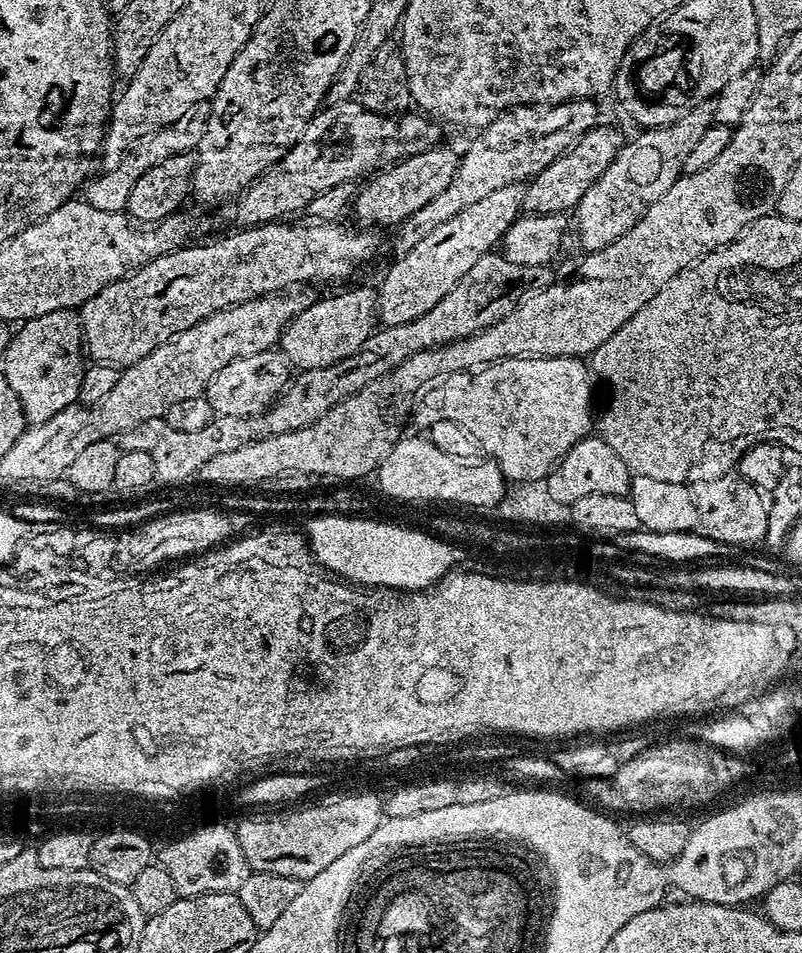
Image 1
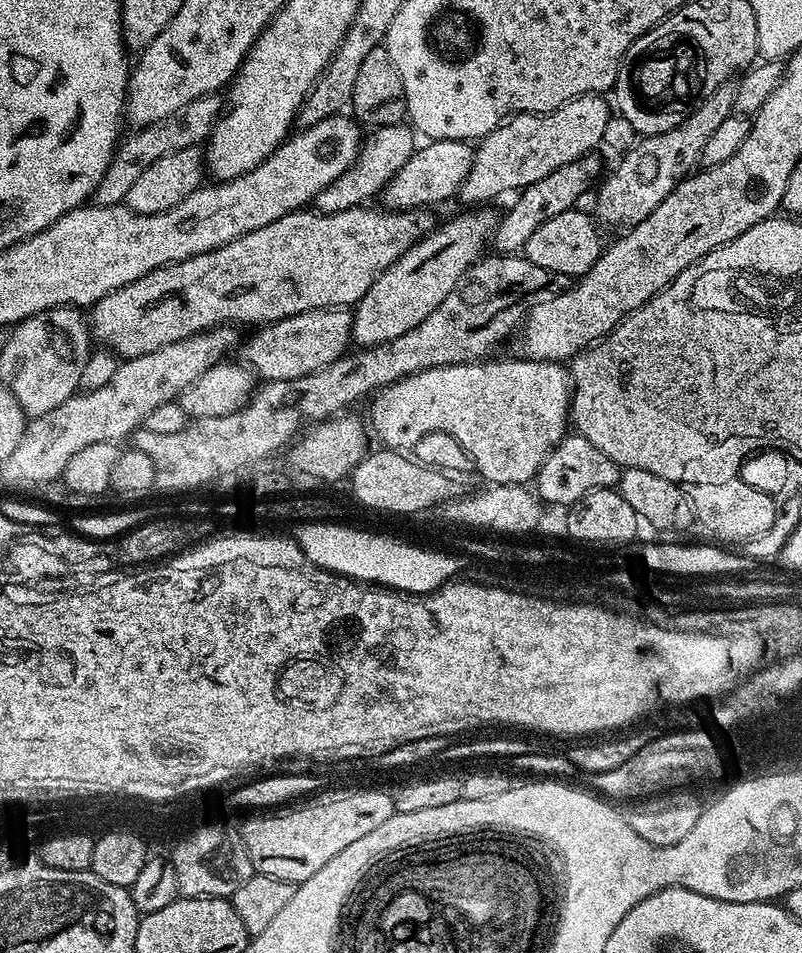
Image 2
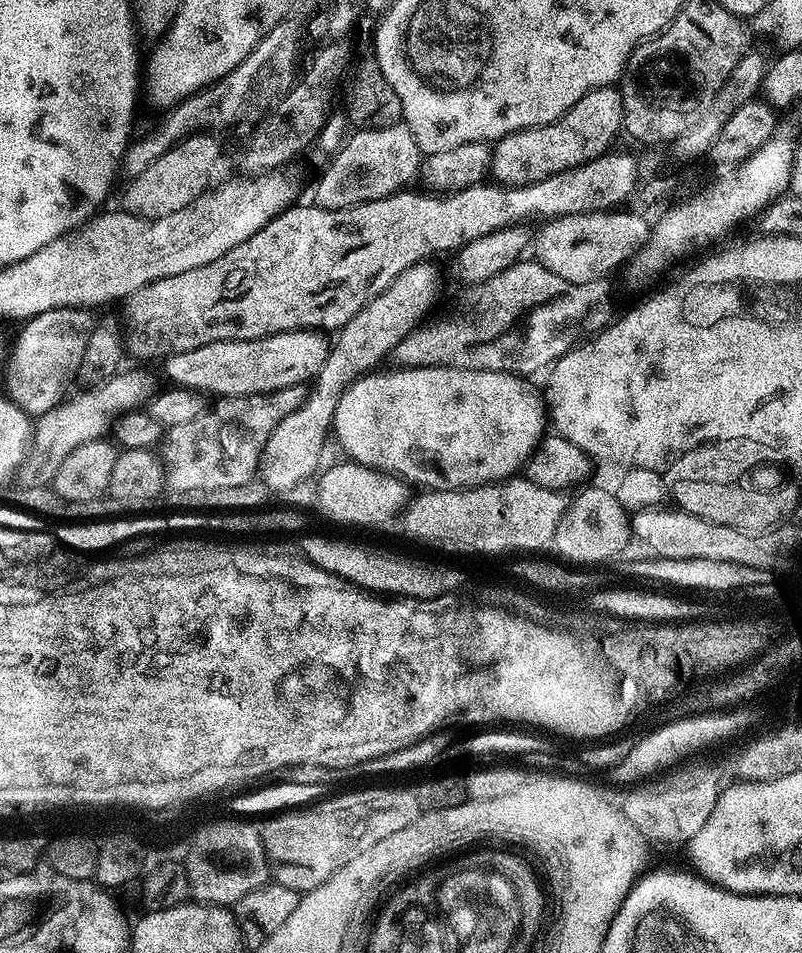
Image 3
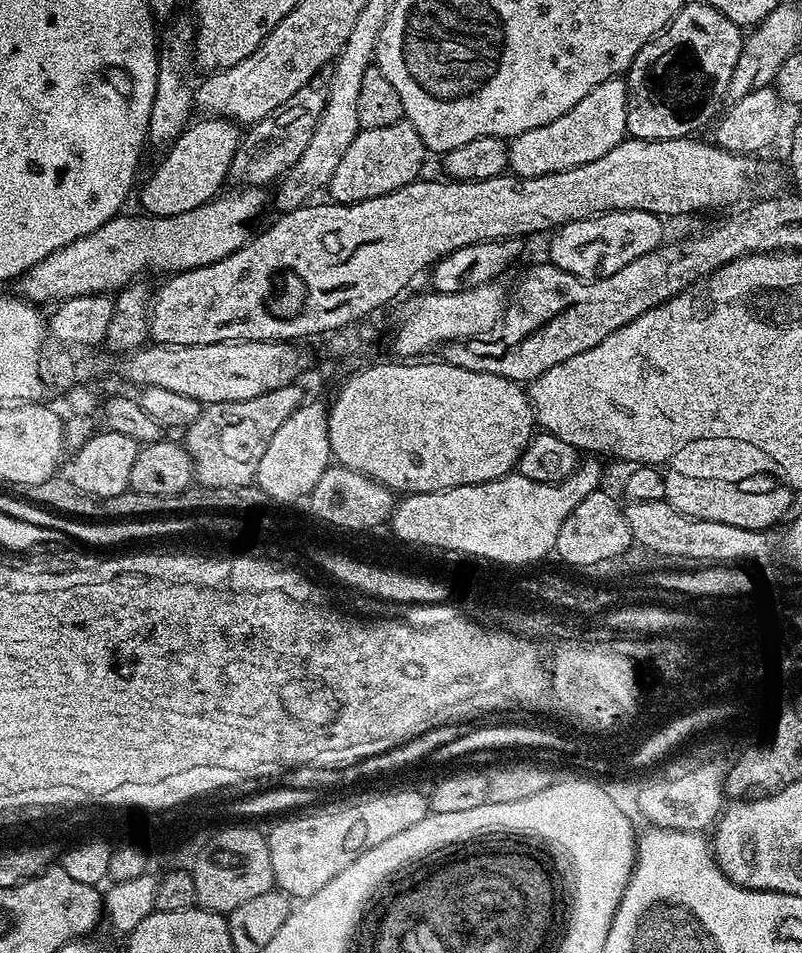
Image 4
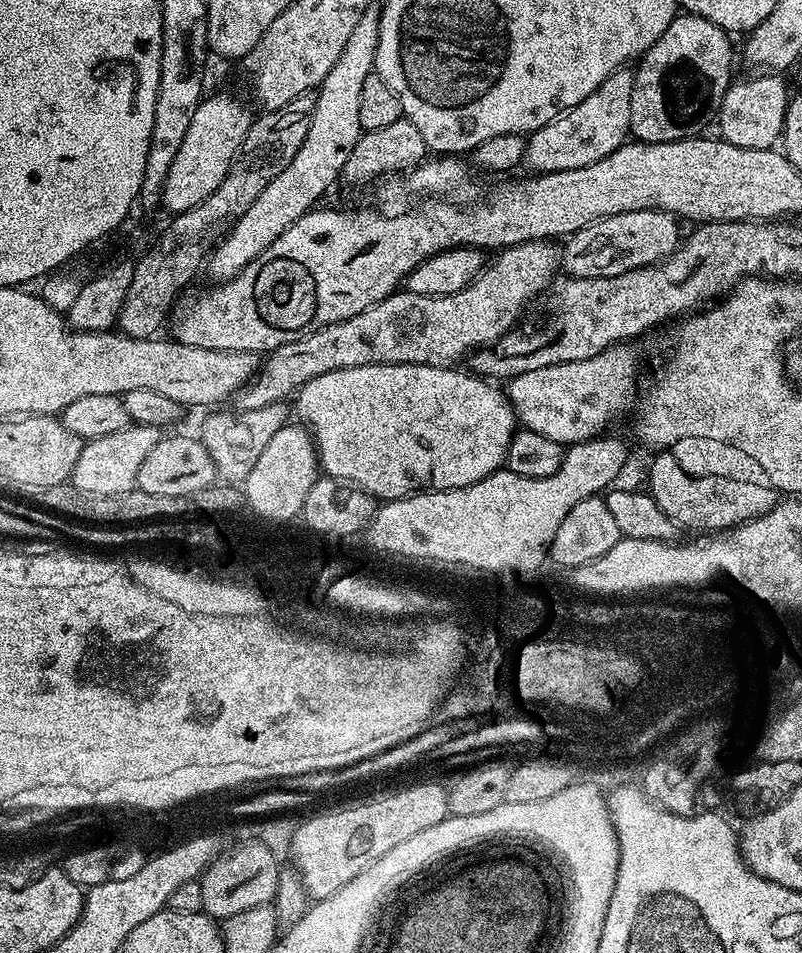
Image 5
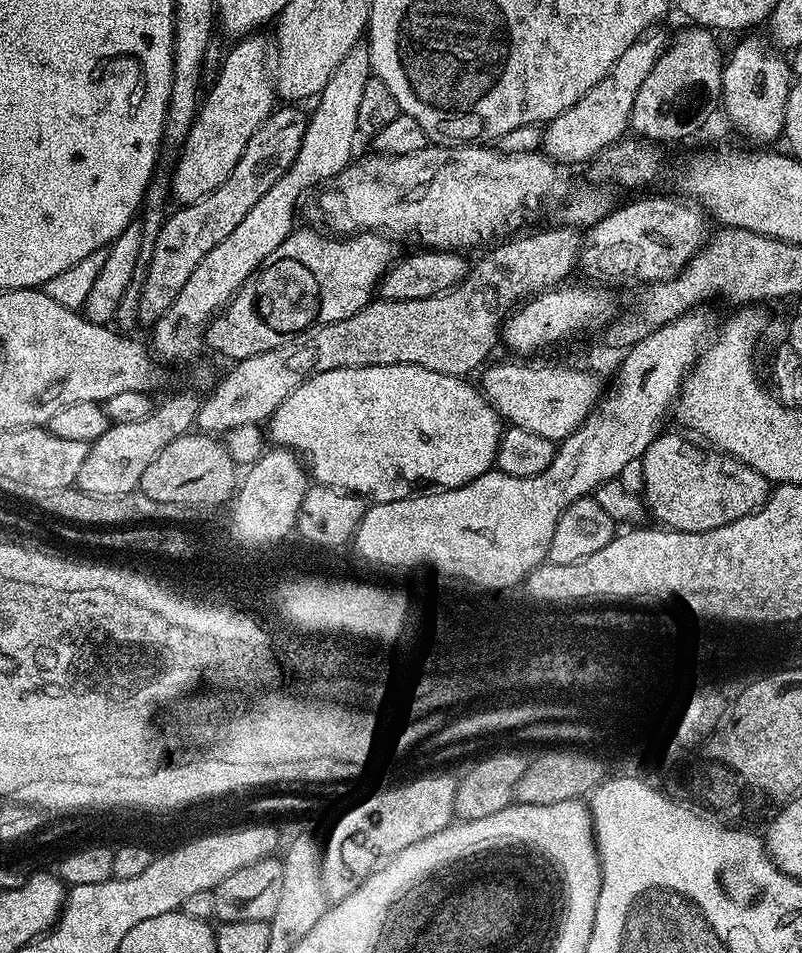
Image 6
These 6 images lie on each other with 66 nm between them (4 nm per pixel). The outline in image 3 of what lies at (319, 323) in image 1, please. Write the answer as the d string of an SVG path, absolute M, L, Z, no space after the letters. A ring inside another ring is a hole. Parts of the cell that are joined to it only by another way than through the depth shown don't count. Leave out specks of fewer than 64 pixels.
M297 330L257 340L219 340L170 357L175 383L181 388L216 392L221 397L258 395L279 388L307 385L322 370L330 340L320 330Z

